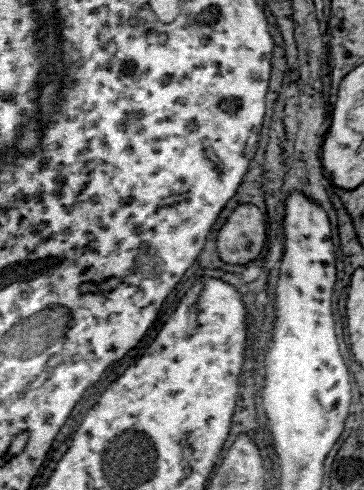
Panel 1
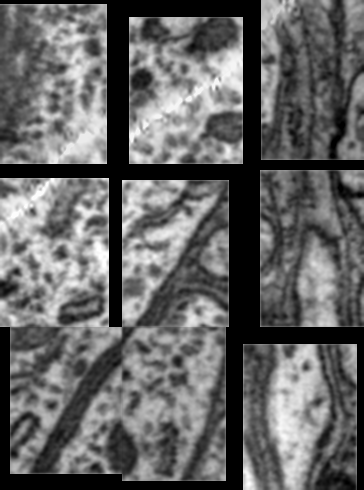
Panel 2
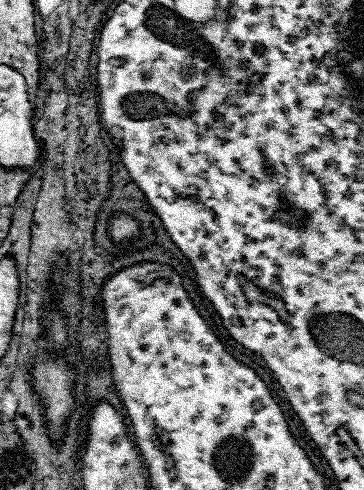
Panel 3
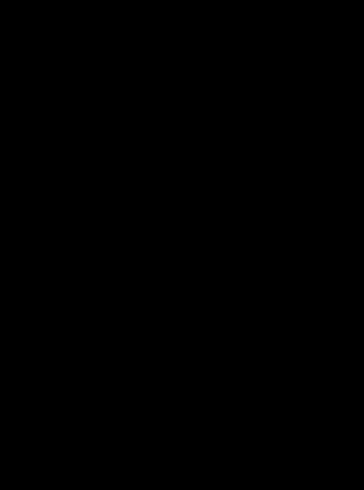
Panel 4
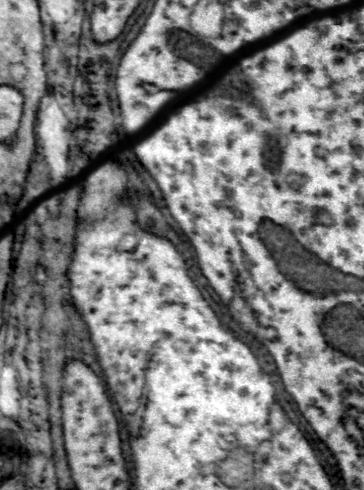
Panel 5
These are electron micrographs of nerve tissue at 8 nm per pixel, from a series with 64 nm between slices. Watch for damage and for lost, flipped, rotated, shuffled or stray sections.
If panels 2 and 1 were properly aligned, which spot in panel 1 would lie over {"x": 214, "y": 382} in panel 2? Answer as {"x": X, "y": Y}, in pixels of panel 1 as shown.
{"x": 236, "y": 387}

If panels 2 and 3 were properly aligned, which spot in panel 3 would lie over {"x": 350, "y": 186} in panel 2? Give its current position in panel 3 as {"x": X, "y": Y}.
{"x": 25, "y": 175}

